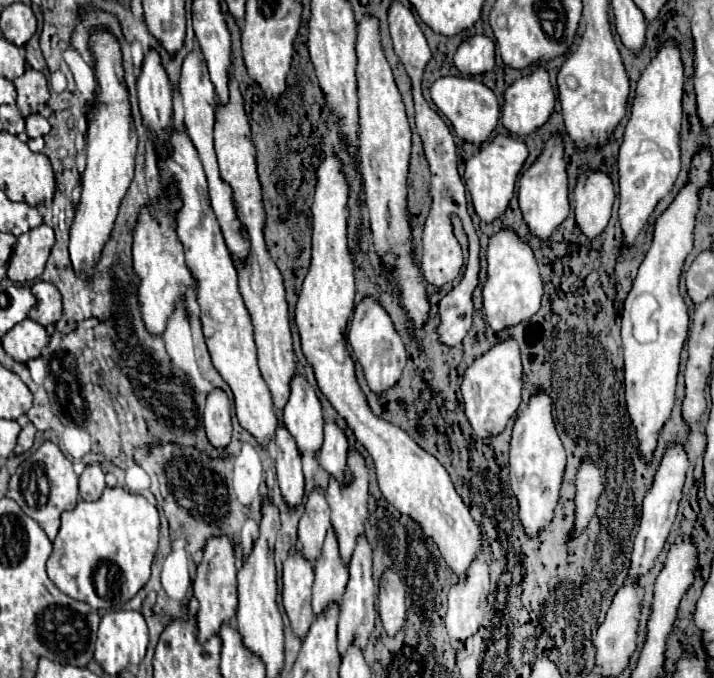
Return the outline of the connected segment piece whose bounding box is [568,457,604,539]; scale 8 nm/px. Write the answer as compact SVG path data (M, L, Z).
M586 457L580 463L576 473L576 497L574 497L576 519L568 539L580 535L588 527L590 519L596 515L596 507L598 507L598 499L602 491L604 491L604 485L602 485L600 467L592 457Z

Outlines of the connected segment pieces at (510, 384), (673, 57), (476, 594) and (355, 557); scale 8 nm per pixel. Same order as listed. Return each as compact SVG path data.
M508 337L492 345L484 355L476 357L472 365L466 369L460 385L462 397L464 397L464 407L466 407L466 417L476 431L480 439L492 437L504 431L508 419L516 413L522 397L522 363L520 363L520 349L518 343Z
M668 39L660 45L650 65L642 71L632 101L630 121L618 155L620 173L620 223L626 245L632 245L650 213L666 197L680 173L680 119L682 119L682 61L678 43Z
M482 533L480 557L476 557L476 561L472 561L472 565L468 567L468 573L464 575L464 581L454 583L448 591L446 627L448 627L448 633L454 641L462 641L462 639L474 635L482 625L482 615L484 615L484 609L486 609L486 597L488 597L488 591L490 591L490 561L492 561L492 549L490 549L490 543L488 543L486 535Z
M364 535L358 537L358 543L352 553L348 569L350 569L350 579L344 589L344 597L340 603L340 619L338 619L338 651L340 651L340 655L344 655L348 645L352 645L352 643L356 643L360 649L364 649L368 643L368 637L372 633L374 619L376 619L376 609L374 609L376 587L372 581L372 547Z

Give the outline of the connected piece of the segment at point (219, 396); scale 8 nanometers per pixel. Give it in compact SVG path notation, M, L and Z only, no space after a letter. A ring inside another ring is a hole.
M212 389L206 399L204 409L204 427L208 441L214 447L226 447L232 437L232 423L230 423L230 401L222 389Z

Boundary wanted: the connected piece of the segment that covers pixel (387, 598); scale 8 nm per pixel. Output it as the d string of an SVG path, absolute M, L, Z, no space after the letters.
M384 571L380 579L380 597L378 597L378 613L384 623L388 635L396 635L404 625L406 615L406 591L402 579L396 571Z

